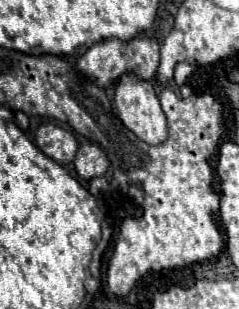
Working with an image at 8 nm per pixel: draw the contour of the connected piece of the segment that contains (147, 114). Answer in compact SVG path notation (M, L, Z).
M125 75L115 85L115 107L123 125L149 145L161 145L167 139L167 119L153 91L153 85Z

